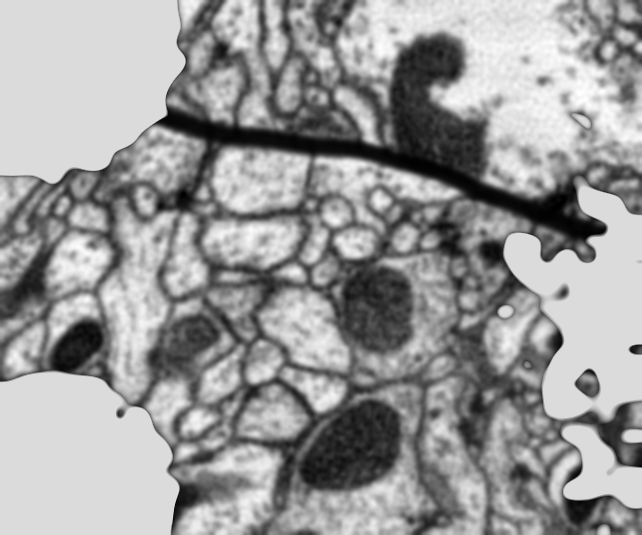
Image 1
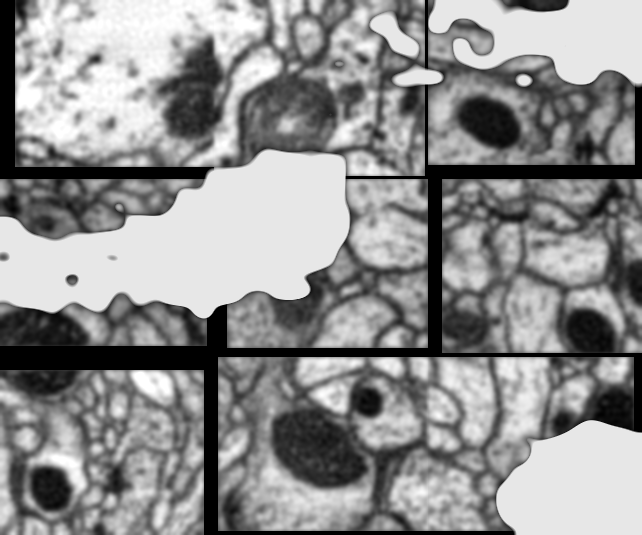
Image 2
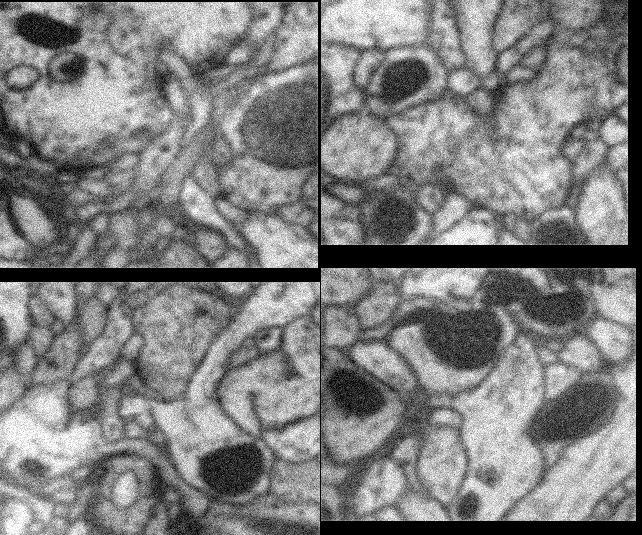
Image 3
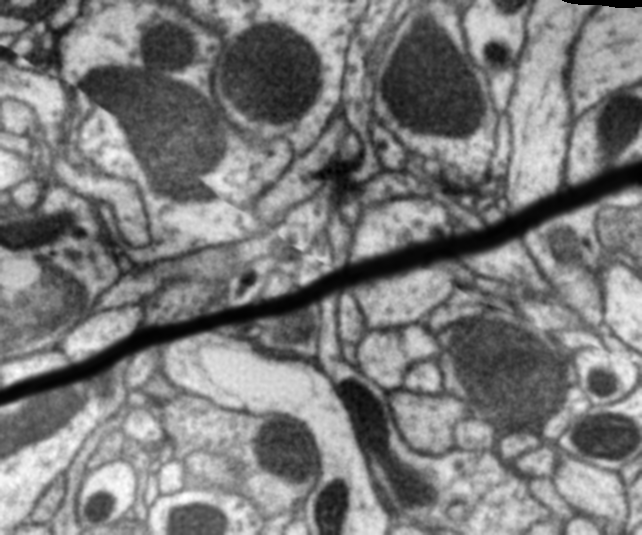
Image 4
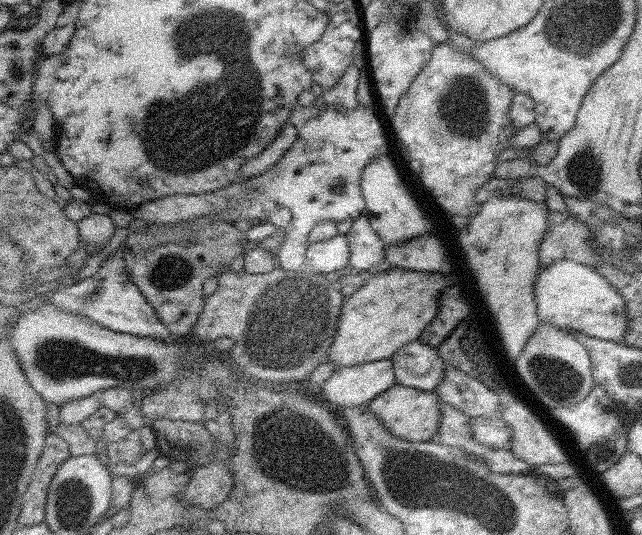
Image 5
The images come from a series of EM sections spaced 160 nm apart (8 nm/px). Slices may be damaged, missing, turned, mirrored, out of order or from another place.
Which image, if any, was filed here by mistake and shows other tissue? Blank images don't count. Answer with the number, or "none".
none

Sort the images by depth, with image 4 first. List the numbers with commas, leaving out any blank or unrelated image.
4, 5, 1, 2, 3

